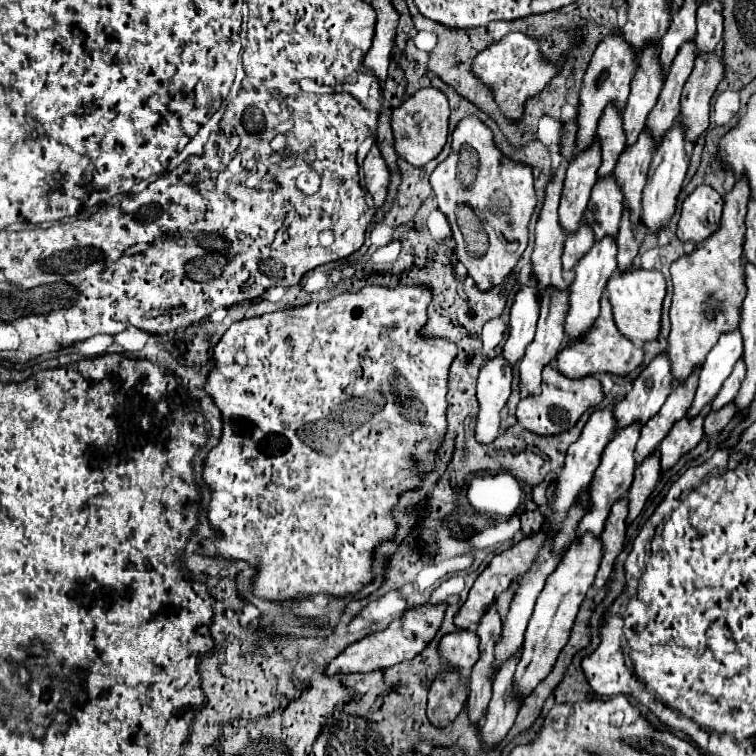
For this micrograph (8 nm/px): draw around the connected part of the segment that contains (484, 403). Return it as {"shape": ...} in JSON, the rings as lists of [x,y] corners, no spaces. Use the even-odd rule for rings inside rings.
{"shape":[[[503,355],[489,359],[477,379],[477,441],[491,443],[499,435],[499,413],[511,395],[511,365]]]}

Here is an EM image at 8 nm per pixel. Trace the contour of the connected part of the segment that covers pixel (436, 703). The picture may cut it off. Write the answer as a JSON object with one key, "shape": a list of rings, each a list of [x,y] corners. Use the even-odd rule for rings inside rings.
{"shape":[[[445,673],[437,677],[429,689],[427,717],[433,725],[445,727],[461,711],[467,699],[467,683],[459,673]]]}

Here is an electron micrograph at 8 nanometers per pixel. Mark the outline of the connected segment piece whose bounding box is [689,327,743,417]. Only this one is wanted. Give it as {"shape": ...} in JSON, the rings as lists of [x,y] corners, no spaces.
{"shape":[[[737,327],[735,331],[721,333],[717,345],[709,351],[709,355],[703,363],[703,369],[701,369],[701,375],[699,375],[697,395],[695,395],[695,401],[689,409],[689,417],[701,413],[701,409],[715,399],[723,381],[731,375],[733,365],[737,363],[737,359],[741,355],[743,355],[741,329]]]}

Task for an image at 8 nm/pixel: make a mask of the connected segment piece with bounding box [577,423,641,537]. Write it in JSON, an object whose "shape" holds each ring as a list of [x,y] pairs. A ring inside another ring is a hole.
{"shape":[[[631,423],[627,427],[623,427],[621,431],[617,431],[617,435],[613,437],[613,441],[605,447],[603,457],[601,457],[601,465],[597,467],[597,473],[593,477],[593,485],[591,485],[591,501],[593,501],[593,509],[581,519],[581,525],[577,529],[577,537],[585,531],[591,533],[601,533],[605,519],[609,515],[609,505],[613,505],[613,501],[617,501],[617,497],[621,497],[621,493],[629,491],[629,485],[633,483],[633,471],[637,467],[635,463],[635,447],[639,441],[639,431],[641,423]]]}

